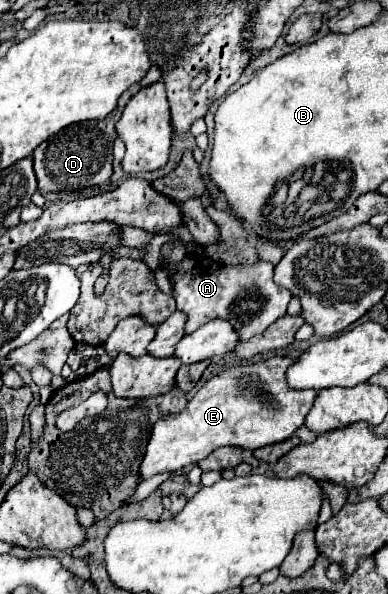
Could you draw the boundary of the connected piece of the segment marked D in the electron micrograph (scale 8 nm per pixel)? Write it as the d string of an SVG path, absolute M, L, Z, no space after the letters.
M133 86L127 92L123 92L117 108L105 120L73 124L69 128L63 128L57 136L51 136L49 140L41 142L41 146L33 152L35 174L37 174L41 194L63 192L63 190L83 190L87 186L99 186L111 178L111 174L113 174L113 168L111 168L113 152L111 150L113 150L113 142L117 138L115 124L121 118L127 100L137 92L137 88L139 86Z

